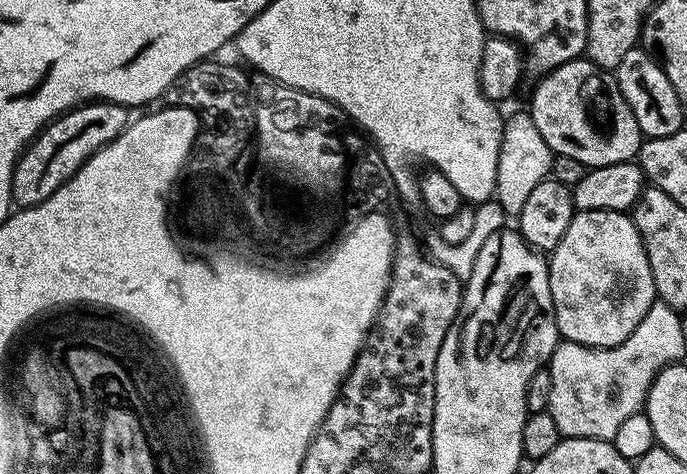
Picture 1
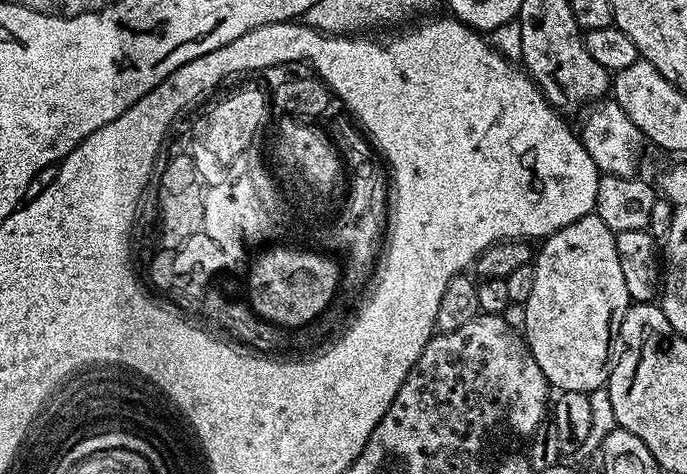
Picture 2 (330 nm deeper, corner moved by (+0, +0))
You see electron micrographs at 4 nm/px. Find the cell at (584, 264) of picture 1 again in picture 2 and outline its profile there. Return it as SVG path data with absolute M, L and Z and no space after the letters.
M595 214L583 216L578 222L570 222L570 226L547 237L535 253L534 290L530 290L530 298L522 305L522 335L549 385L553 389L560 388L561 393L591 394L607 385L610 361L614 356L614 329L620 329L622 318L630 307L621 263L618 262L616 235L602 218Z

